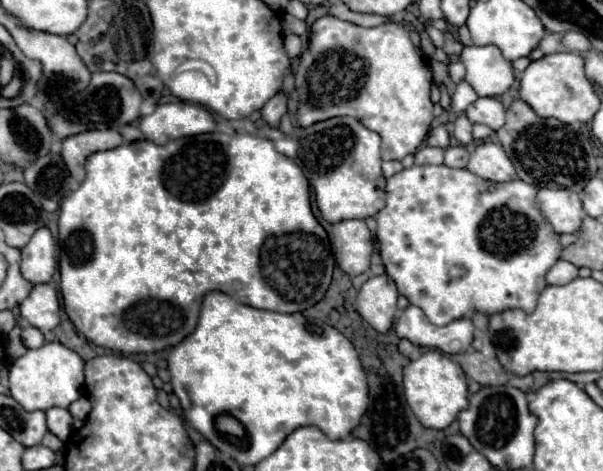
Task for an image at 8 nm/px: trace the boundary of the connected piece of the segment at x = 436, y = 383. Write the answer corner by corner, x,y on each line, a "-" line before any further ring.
426,351
404,367
404,395
420,423
430,429
446,429
470,403
464,371
440,351

